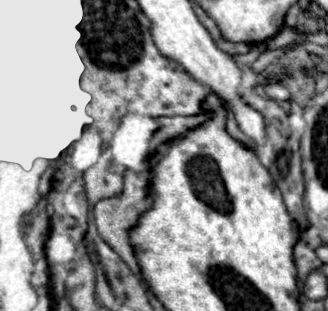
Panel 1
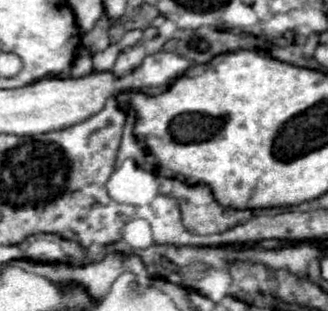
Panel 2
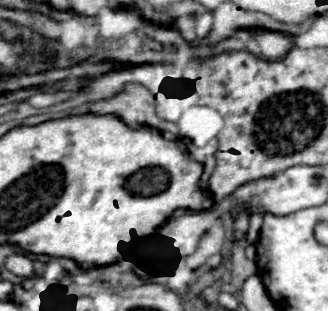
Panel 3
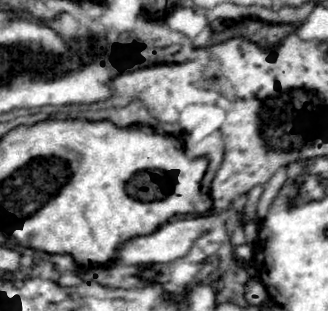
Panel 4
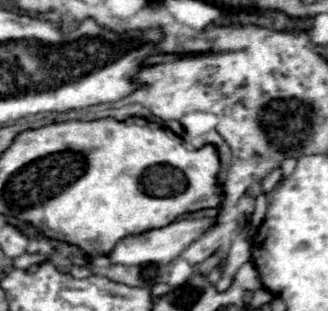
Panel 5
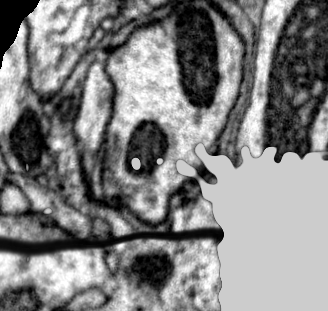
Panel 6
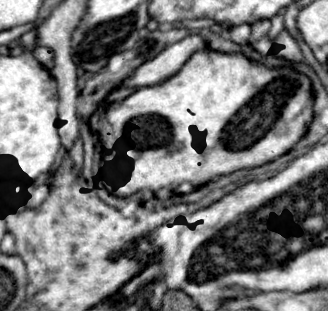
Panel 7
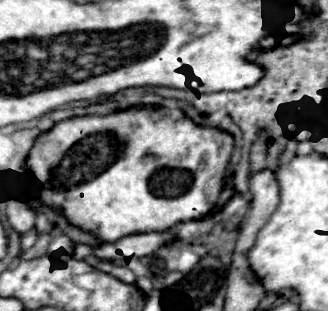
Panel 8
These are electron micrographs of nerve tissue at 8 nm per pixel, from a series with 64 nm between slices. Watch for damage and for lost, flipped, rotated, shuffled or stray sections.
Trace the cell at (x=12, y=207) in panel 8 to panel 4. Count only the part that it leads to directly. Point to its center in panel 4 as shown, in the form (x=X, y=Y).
(x=5, y=258)

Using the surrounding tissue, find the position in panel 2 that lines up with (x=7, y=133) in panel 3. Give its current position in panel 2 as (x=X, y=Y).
(x=311, y=197)

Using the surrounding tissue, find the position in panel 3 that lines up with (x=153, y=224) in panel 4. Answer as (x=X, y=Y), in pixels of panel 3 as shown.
(x=156, y=218)

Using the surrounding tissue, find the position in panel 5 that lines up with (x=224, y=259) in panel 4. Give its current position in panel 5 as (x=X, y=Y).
(x=221, y=261)

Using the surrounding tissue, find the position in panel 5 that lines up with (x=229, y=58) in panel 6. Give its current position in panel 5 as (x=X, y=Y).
(x=40, y=146)

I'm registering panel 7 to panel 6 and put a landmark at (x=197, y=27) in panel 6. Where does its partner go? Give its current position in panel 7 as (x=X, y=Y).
(x=289, y=83)

